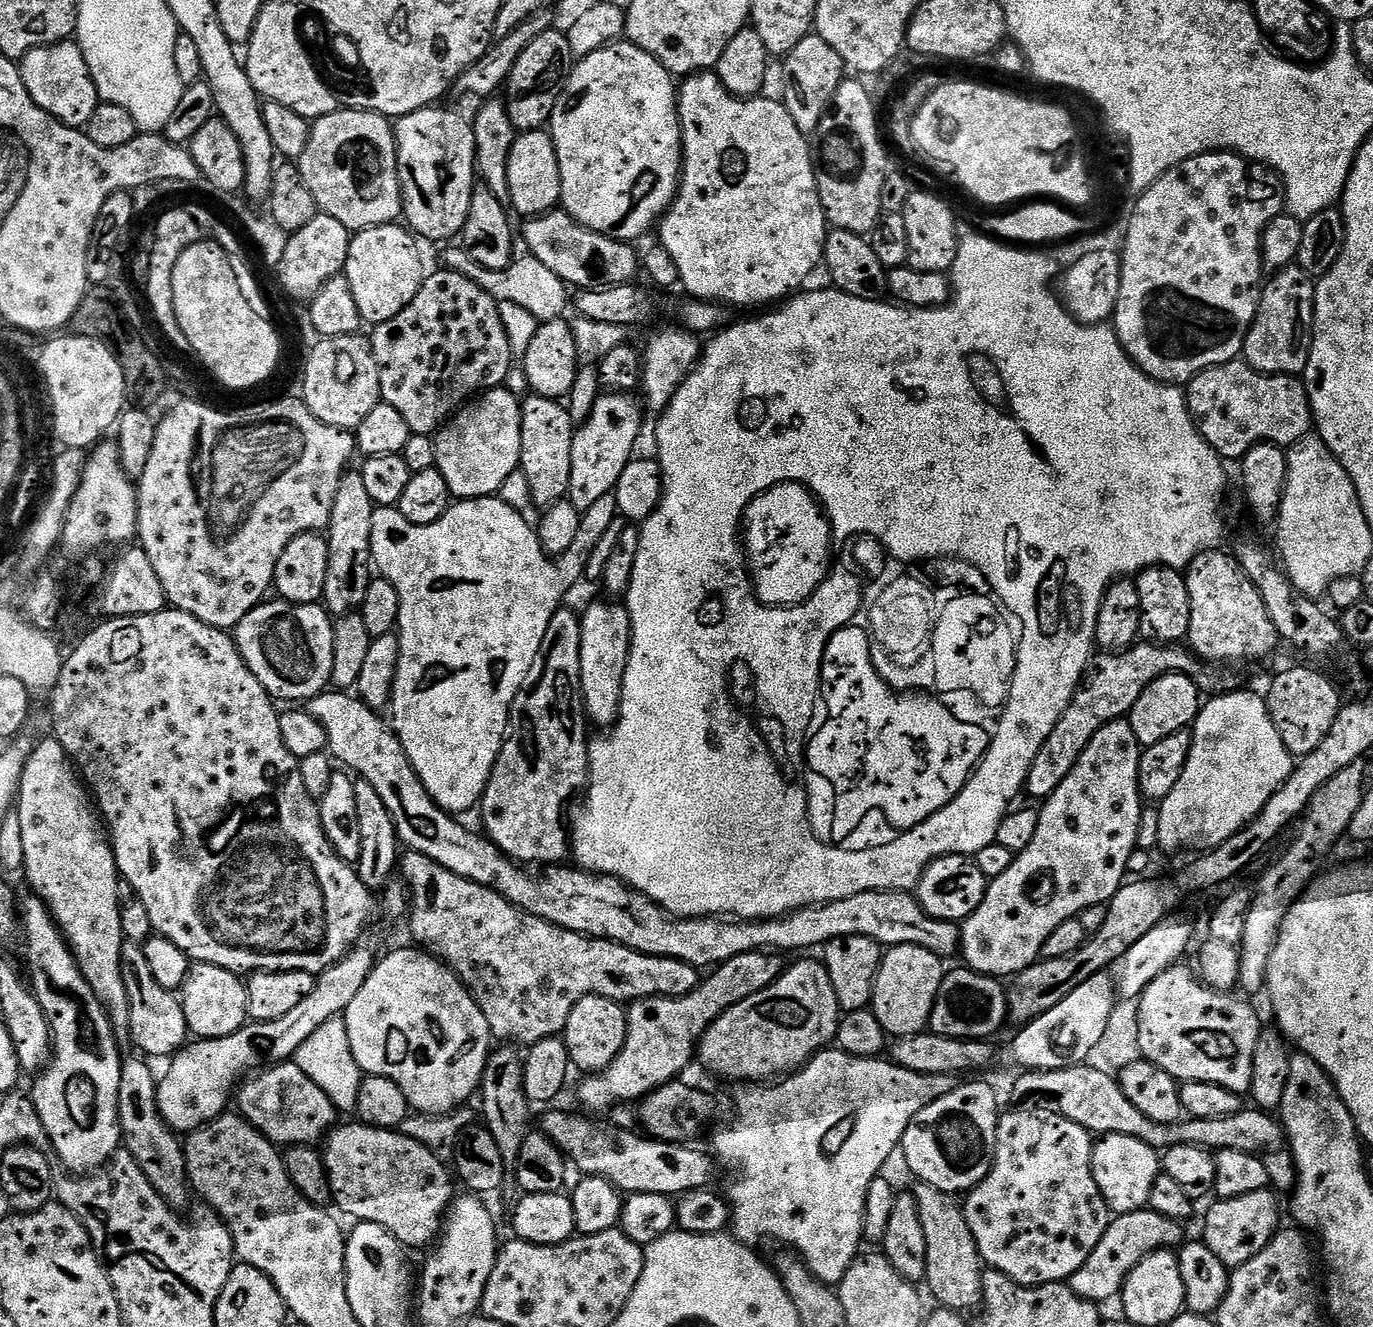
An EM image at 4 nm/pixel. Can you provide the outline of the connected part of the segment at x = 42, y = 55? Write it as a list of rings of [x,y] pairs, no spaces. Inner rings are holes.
[[[75,42],[51,44],[35,48],[19,61],[20,77],[34,102],[46,114],[71,128],[83,129],[98,103],[94,78],[86,66],[86,58]]]

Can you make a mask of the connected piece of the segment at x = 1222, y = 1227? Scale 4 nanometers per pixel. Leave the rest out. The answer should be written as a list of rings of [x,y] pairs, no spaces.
[[[1272,1190],[1242,1194],[1242,1198],[1217,1199],[1204,1220],[1202,1241],[1229,1270],[1241,1268],[1254,1258],[1276,1235],[1280,1224],[1280,1204]]]

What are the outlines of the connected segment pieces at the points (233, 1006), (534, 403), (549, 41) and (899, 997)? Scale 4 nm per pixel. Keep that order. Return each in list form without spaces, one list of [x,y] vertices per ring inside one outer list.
[[[193,963],[184,979],[182,1003],[189,1033],[201,1040],[220,1040],[234,1034],[250,1020],[247,983],[237,973],[222,966]]]
[[[532,394],[523,401],[521,410],[521,456],[518,468],[519,471],[526,474],[526,482],[530,482],[532,503],[537,509],[540,507],[540,510],[547,510],[553,504],[557,504],[559,500],[567,497],[568,487],[570,486],[573,435],[572,419],[567,407],[560,400],[552,400],[548,396]]]
[[[549,30],[534,38],[534,42],[530,42],[526,50],[522,50],[522,58],[514,62],[514,70],[508,75],[506,103],[510,122],[517,133],[539,132],[551,121],[554,106],[564,90],[564,81],[572,73],[574,57],[570,42],[563,31],[556,31]]]
[[[897,944],[885,951],[874,982],[870,1011],[876,1015],[889,1037],[918,1036],[929,1027],[932,1007],[938,998],[938,986],[942,986],[944,981],[944,964],[941,957],[913,944]]]

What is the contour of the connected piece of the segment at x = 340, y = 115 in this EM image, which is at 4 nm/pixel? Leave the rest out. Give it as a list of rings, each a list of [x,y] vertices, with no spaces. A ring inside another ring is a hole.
[[[348,108],[345,112],[337,110],[319,116],[314,121],[311,125],[310,142],[300,155],[298,167],[302,174],[302,182],[306,182],[310,194],[314,194],[317,209],[325,216],[338,218],[338,222],[342,222],[342,226],[346,226],[349,233],[355,234],[364,232],[367,228],[397,223],[404,211],[404,198],[400,195],[393,121],[376,112],[353,108]]]

